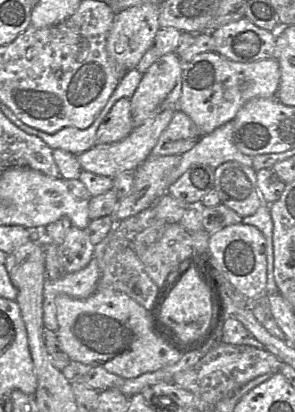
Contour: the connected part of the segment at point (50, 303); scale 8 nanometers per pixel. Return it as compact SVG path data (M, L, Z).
M96 256L80 271L66 273L58 280L46 278L43 288L43 323L44 327L57 332L57 310L55 299L59 294L65 294L75 299L86 299L97 289L100 268Z

